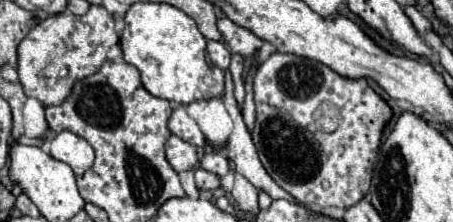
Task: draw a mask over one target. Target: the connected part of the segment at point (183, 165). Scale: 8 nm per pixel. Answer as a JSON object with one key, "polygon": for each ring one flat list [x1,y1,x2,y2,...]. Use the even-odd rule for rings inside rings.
{"polygon":[[169,136,167,140,167,160,173,166,175,172,185,172,191,170,199,158,197,158,197,148,185,142,179,136]]}

